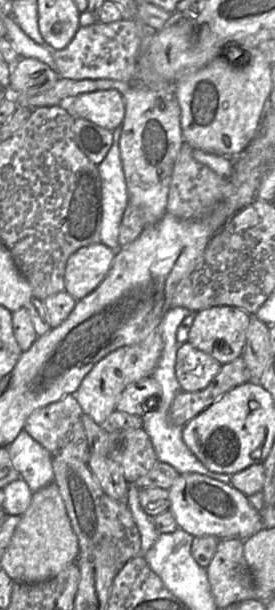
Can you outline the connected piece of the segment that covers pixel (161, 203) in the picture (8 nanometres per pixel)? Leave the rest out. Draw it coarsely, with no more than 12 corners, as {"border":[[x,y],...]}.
{"border":[[59,78],[31,109],[117,90],[129,202],[146,226],[167,213],[185,143],[173,91]]}

